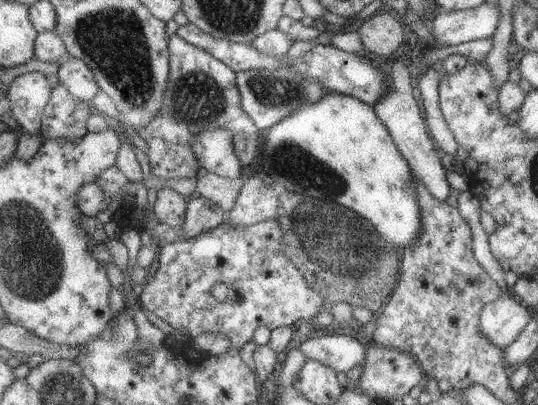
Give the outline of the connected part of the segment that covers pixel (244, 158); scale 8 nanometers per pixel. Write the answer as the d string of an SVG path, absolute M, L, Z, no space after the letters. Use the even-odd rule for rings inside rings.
M177 33L170 37L170 82L167 85L159 114L137 131L148 145L148 159L152 174L167 180L195 178L197 157L194 142L200 134L228 130L234 134L235 150L241 164L251 166L261 153L263 133L242 105L238 89L238 73Z

